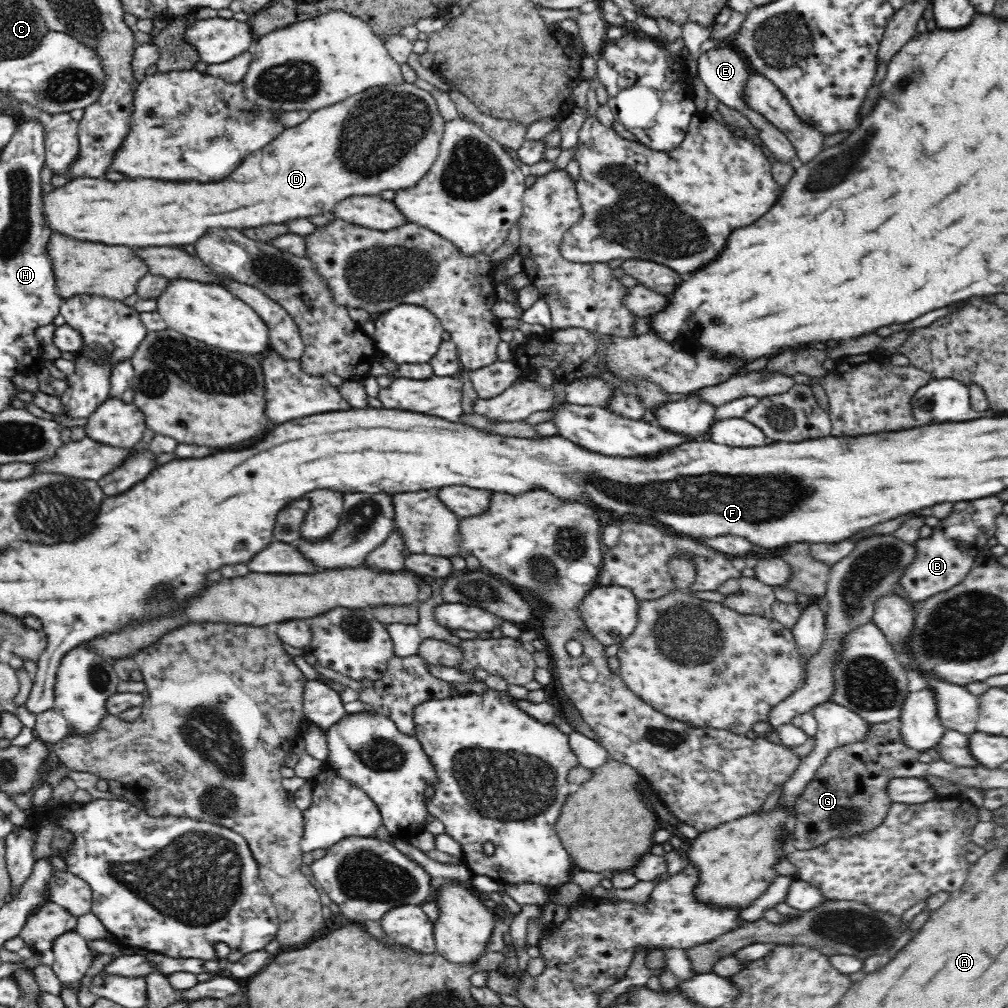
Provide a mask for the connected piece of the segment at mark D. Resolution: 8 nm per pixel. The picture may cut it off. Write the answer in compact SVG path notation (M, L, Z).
M388 83L367 88L365 91L359 92L358 95L350 95L350 98L342 100L338 104L320 108L320 110L310 113L304 122L297 124L295 127L285 128L271 143L248 155L246 160L228 176L228 180L212 182L212 184L200 184L200 182L162 182L162 180L150 180L150 178L148 180L109 182L104 178L84 177L73 179L65 186L54 187L48 192L42 192L42 198L40 199L42 199L42 205L44 205L44 208L42 208L44 209L44 219L46 219L46 225L48 225L51 233L60 232L60 234L72 236L76 240L84 240L84 242L124 244L124 246L132 246L132 248L159 246L183 248L186 244L195 244L203 234L215 229L258 228L267 224L282 224L288 222L288 220L296 220L296 218L307 218L308 216L318 216L324 214L324 212L331 212L340 200L350 198L350 196L376 196L382 190L402 190L402 188L416 186L416 182L426 176L426 172L431 170L431 166L436 160L444 129L445 120L431 92L417 87L414 83Z

